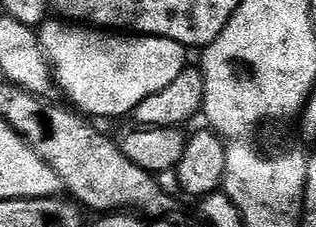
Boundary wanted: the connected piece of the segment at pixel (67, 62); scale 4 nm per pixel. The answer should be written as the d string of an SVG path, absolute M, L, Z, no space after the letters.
M47 20L42 23L37 36L46 59L50 61L57 89L59 91L62 89L66 93L65 101L75 111L91 119L122 118L125 114L126 117L133 115L134 109L144 99L156 96L156 92L164 92L164 88L168 88L168 84L172 84L172 80L180 76L180 72L188 69L187 47L181 46L176 40L157 38L151 34L135 36L130 32L107 32L101 28L83 28L65 20Z

